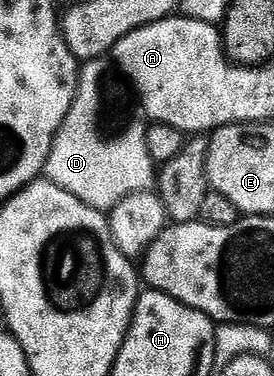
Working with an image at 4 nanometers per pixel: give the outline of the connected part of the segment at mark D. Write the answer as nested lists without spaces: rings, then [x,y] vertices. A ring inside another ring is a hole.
[[[94,62],[81,65],[78,77],[78,93],[69,114],[64,118],[54,139],[52,150],[46,159],[45,179],[68,190],[80,202],[109,213],[130,194],[147,191],[155,183],[156,165],[148,154],[145,135],[138,130],[123,131],[116,142],[102,144],[94,136],[94,80],[102,80],[104,72]]]

